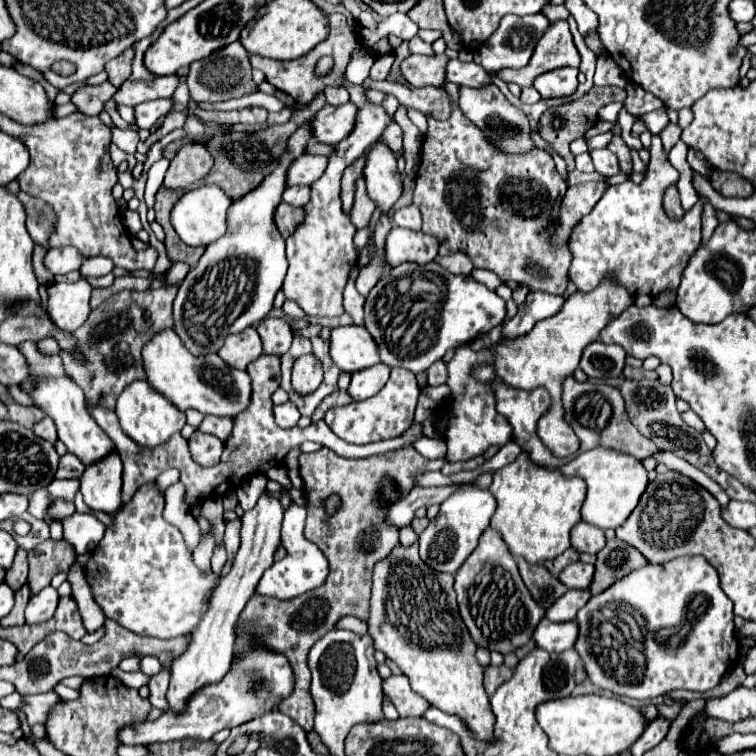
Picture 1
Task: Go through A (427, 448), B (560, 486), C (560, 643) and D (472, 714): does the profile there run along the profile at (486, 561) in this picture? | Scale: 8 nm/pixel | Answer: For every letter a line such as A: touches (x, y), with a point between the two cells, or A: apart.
A: apart
B: touches (503, 540)
C: touches (536, 626)
D: touches (460, 613)

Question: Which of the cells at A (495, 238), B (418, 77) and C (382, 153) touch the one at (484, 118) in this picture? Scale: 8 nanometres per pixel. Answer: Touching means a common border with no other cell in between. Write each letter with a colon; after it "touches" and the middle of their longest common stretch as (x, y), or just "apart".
A: touches (483, 132)
B: apart
C: apart

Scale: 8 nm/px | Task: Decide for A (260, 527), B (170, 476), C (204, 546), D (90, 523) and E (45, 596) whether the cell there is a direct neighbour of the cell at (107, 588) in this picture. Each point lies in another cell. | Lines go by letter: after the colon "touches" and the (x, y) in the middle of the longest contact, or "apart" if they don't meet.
A: touches (203, 612)
B: touches (158, 487)
C: touches (196, 564)
D: touches (99, 540)
E: apart

